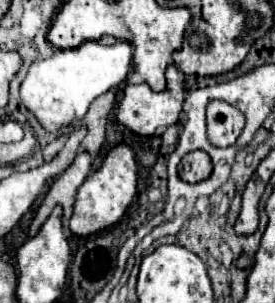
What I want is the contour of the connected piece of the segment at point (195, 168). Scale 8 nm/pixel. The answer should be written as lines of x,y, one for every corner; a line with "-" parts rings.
191,151
179,163
179,177
187,183
205,181
213,171
211,159
205,151

